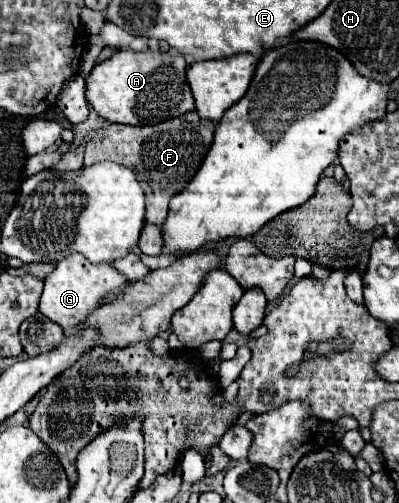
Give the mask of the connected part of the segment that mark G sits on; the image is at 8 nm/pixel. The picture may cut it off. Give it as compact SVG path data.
M69 254L67 258L63 258L61 262L55 264L55 270L45 278L45 288L43 288L43 294L41 294L41 300L39 300L39 312L43 316L47 316L51 322L59 324L67 334L79 324L85 320L85 316L97 308L101 304L101 300L113 292L113 290L119 290L127 280L111 266L111 264L91 264L83 254Z

